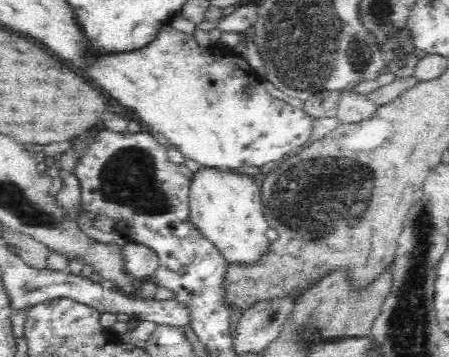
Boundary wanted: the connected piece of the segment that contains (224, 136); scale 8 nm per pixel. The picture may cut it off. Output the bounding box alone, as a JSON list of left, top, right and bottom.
[87,25,312,169]

